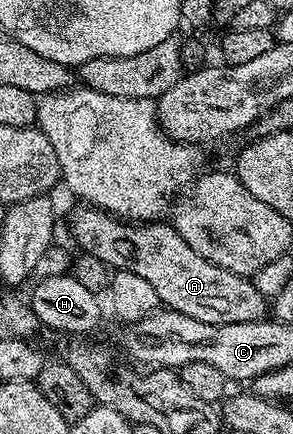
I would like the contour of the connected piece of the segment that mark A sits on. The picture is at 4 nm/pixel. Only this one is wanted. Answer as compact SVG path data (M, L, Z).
M87 204L77 205L72 214L72 234L83 253L102 260L104 265L113 271L129 270L134 276L142 276L154 284L154 292L160 297L161 303L169 310L182 312L182 316L194 316L194 320L202 320L202 324L234 324L235 322L259 322L265 317L266 300L262 292L258 292L255 281L249 280L243 274L235 274L226 268L218 268L218 264L210 264L206 256L198 256L180 233L170 224L163 221L133 224L131 221L107 214L96 206Z

